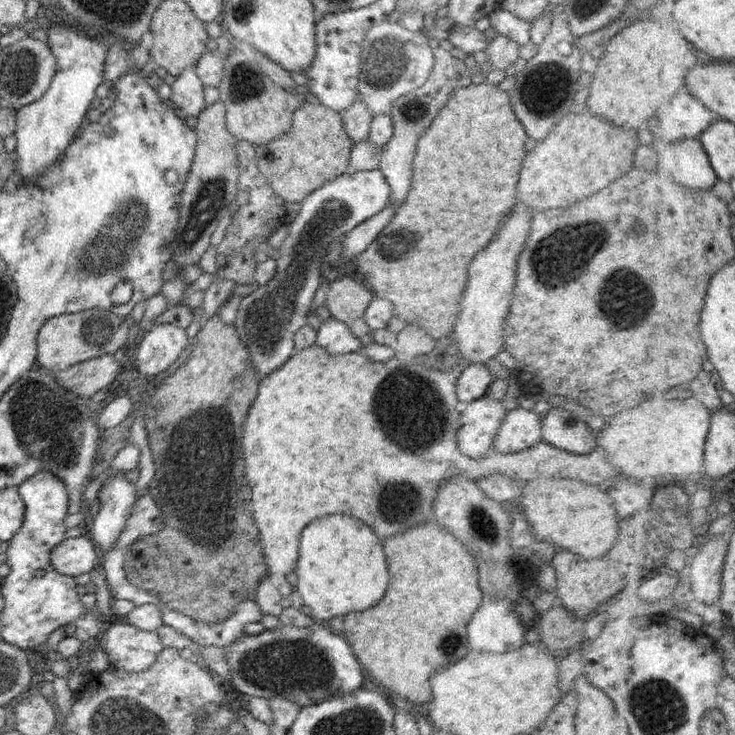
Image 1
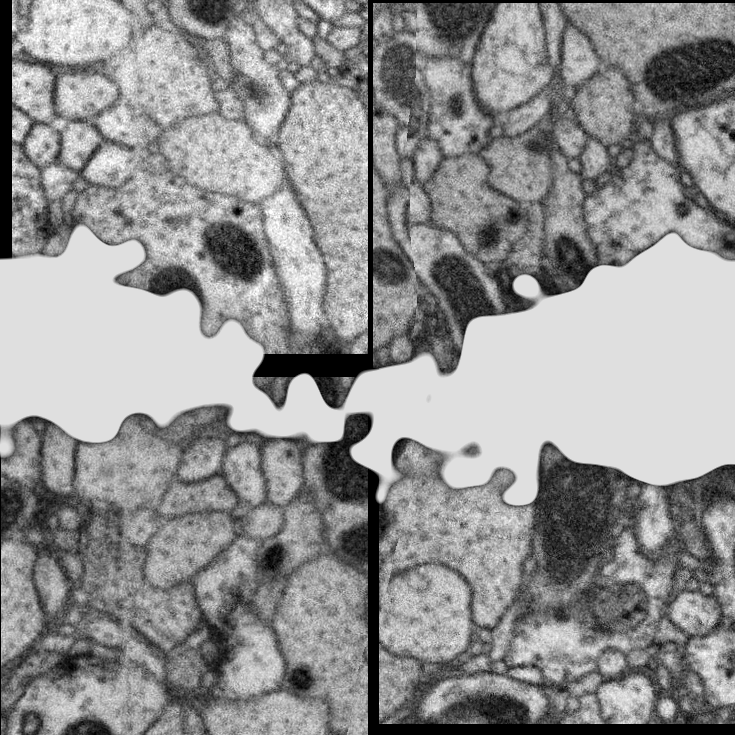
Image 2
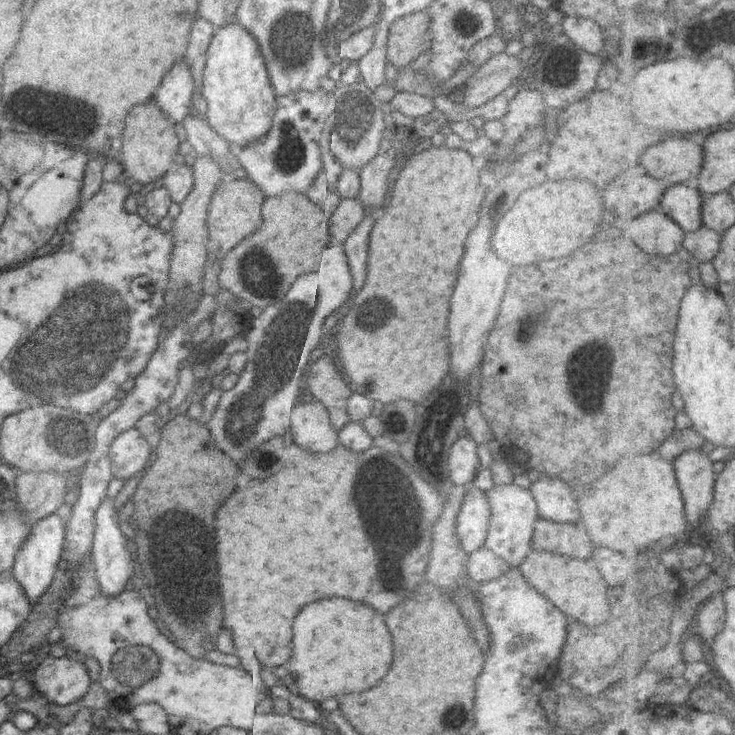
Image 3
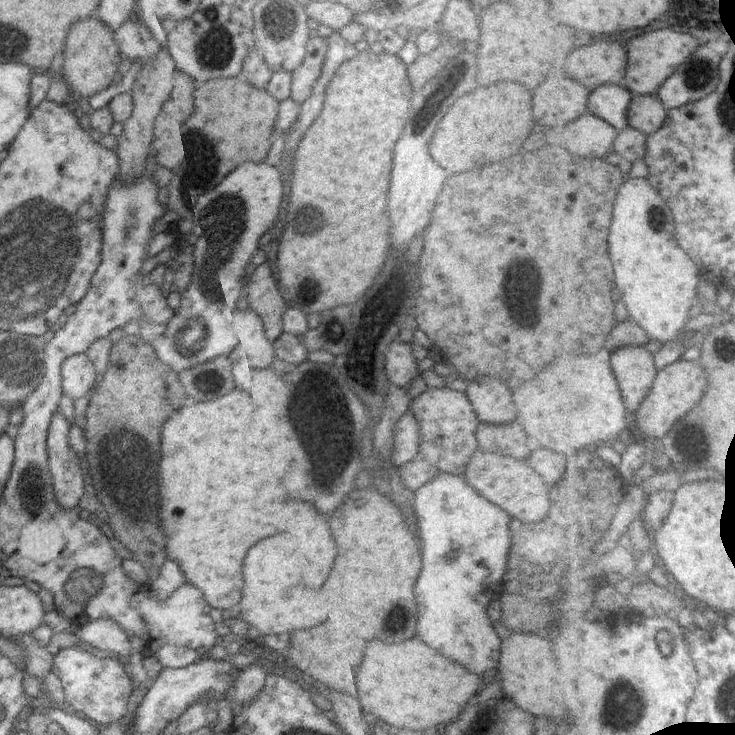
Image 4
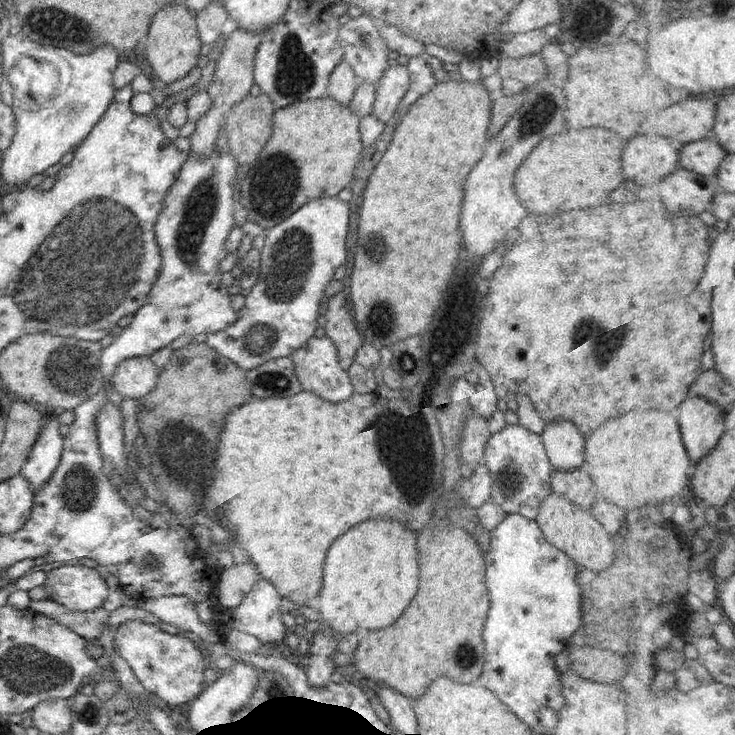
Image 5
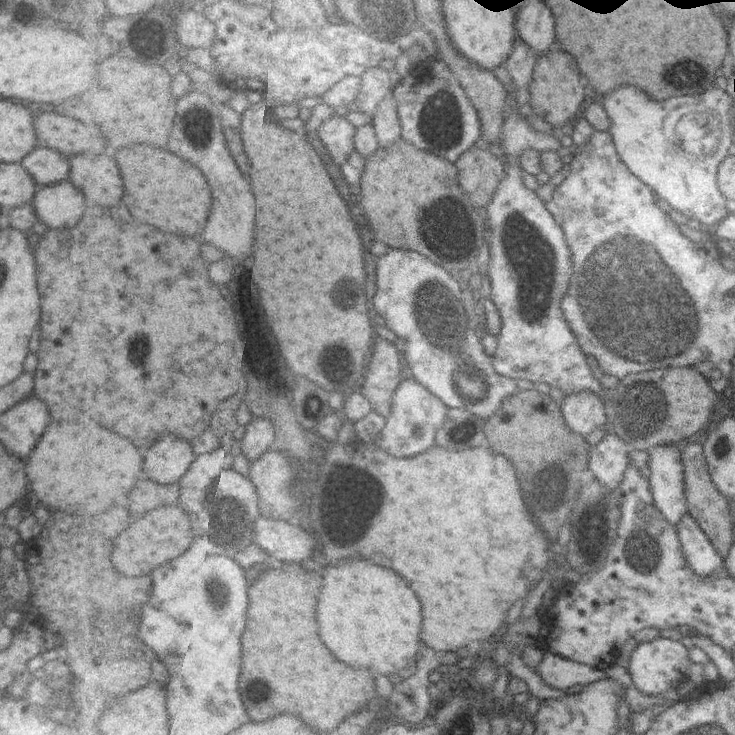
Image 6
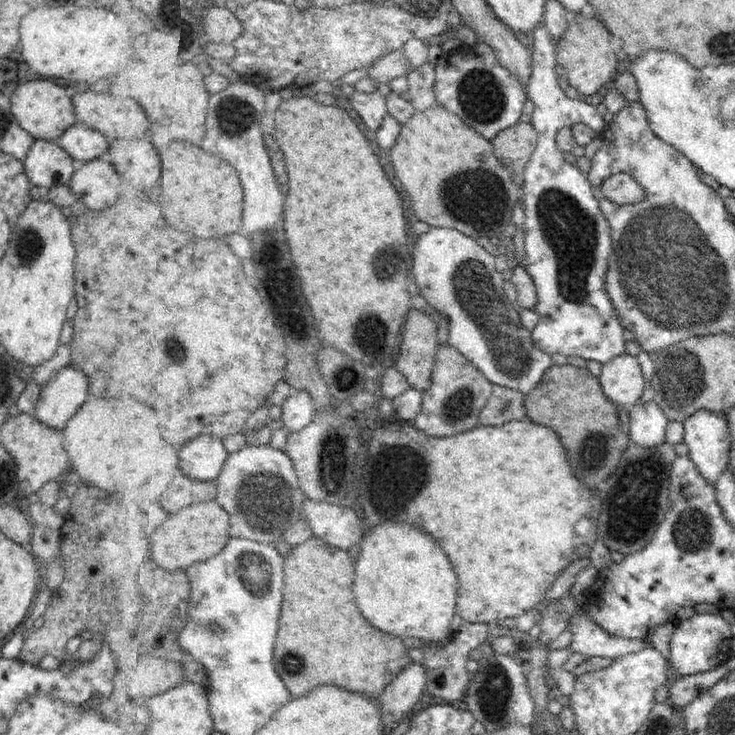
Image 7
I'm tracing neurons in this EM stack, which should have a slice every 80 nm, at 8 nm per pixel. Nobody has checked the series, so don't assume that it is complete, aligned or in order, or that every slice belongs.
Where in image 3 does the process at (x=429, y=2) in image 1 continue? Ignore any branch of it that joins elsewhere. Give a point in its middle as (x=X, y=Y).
(x=409, y=37)

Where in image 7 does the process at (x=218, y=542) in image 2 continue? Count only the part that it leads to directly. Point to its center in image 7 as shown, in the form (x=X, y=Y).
(x=200, y=531)

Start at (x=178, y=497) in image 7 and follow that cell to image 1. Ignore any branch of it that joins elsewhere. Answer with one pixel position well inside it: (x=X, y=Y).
(x=376, y=439)

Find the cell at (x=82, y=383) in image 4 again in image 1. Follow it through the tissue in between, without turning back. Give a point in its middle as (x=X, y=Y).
(x=159, y=348)

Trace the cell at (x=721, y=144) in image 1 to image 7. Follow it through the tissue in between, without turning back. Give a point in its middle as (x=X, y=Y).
(x=79, y=142)

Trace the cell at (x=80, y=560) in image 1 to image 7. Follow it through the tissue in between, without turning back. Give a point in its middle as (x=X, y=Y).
(x=702, y=644)

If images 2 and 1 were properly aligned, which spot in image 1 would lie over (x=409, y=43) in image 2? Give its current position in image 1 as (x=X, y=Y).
(x=383, y=22)

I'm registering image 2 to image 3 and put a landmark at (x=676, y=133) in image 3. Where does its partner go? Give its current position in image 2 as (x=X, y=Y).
(x=87, y=66)

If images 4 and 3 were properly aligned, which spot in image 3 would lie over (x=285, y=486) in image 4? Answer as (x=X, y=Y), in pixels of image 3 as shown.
(x=343, y=574)

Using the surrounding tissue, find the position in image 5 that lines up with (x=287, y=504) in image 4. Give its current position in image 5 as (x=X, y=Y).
(x=378, y=534)

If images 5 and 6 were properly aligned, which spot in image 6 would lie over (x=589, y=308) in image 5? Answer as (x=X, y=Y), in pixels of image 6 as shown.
(x=138, y=324)

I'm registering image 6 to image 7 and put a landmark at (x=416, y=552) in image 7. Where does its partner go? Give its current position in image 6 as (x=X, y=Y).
(x=377, y=575)

